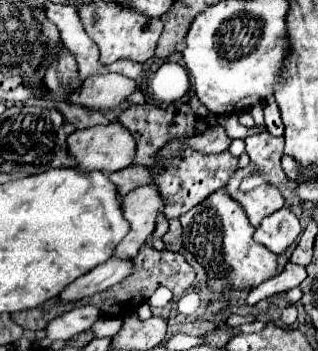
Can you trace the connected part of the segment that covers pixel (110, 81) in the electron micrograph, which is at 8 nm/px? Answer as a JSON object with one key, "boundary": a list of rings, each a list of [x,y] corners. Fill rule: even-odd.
{"boundary":[[[103,74],[87,78],[81,88],[67,96],[67,100],[89,110],[111,110],[125,104],[135,90],[135,80],[125,78],[123,74]]]}

